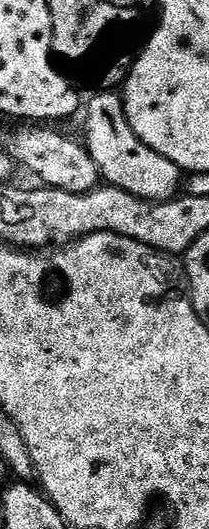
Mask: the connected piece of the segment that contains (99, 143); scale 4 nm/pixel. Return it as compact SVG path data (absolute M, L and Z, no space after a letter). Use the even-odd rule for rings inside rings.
M98 91L91 97L92 100L88 104L86 101L85 104L85 112L87 108L87 137L85 137L85 143L93 162L97 162L100 177L110 187L125 190L142 200L173 200L180 195L181 185L185 180L183 169L173 162L169 162L169 158L157 154L157 150L145 146L145 142L141 142L141 138L137 138L137 134L133 134L133 127L129 126L127 115L121 113L119 101L115 100L115 97L104 97Z

